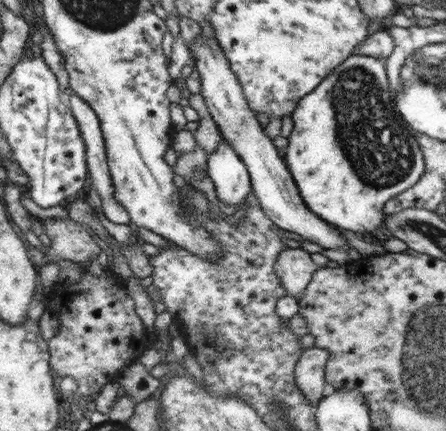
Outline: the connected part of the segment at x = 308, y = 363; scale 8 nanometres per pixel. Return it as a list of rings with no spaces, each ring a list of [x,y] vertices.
[[[323,348],[305,349],[295,366],[295,379],[299,389],[311,405],[318,401],[329,391],[325,379],[325,367],[329,360],[329,351]]]

